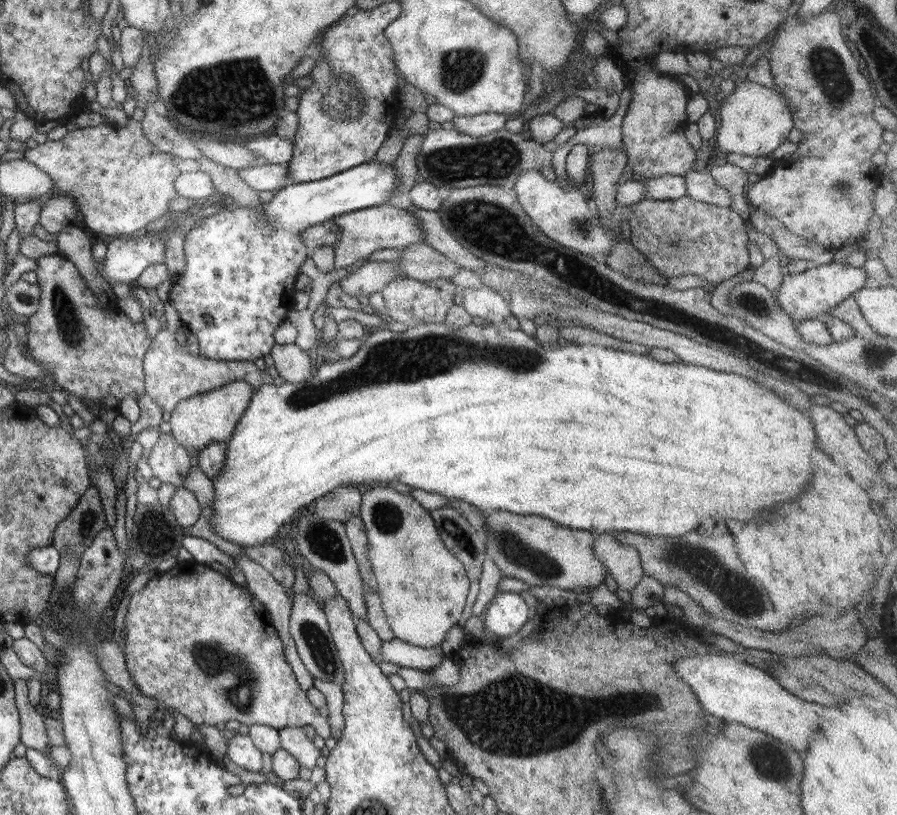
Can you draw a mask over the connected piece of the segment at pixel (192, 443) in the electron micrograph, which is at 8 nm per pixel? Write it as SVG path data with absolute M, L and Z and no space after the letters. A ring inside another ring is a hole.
M240 380L179 401L170 412L169 426L172 437L181 446L198 451L212 442L229 442L252 394L252 388Z

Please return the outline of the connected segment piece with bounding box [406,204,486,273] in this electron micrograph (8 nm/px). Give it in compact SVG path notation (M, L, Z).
M411 204L406 211L413 213L418 218L425 237L425 245L429 245L433 250L445 255L449 260L452 260L457 266L465 268L465 270L471 270L475 273L484 270L486 262L472 255L472 252L469 252L467 248L463 248L446 231L436 211L421 210Z

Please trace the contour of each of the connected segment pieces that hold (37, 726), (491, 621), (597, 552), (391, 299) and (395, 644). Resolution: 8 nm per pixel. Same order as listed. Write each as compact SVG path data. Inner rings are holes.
M15 679L14 683L15 704L19 710L19 722L21 722L21 744L27 749L33 749L48 756L49 746L43 726L43 714L36 713L28 701L26 681Z
M497 593L490 600L488 612L485 612L483 625L486 631L479 638L480 644L485 647L496 641L506 644L527 622L527 612L529 610L519 594ZM491 634L497 636L496 641L493 640Z
M602 532L593 540L593 556L608 570L622 591L633 590L642 577L639 556L635 549L619 545L613 532Z
M407 277L385 284L380 292L384 310L393 321L403 322L408 328L418 324L442 324L447 311L454 305L455 284L447 279L415 281Z
M393 638L382 643L378 657L380 662L391 662L403 668L428 672L443 660L443 654L440 646L419 648Z

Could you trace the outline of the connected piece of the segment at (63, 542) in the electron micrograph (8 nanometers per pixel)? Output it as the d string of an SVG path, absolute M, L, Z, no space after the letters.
M93 487L87 488L77 500L75 508L54 529L53 548L60 556L71 554L80 560L81 554L91 545L97 532L105 529L105 516L99 498L99 492Z

